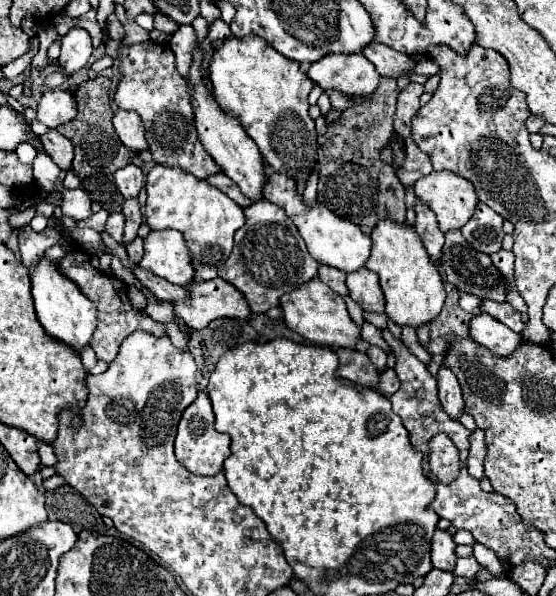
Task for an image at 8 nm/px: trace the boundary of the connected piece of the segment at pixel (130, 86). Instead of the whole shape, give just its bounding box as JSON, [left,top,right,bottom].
[114,40,222,180]

